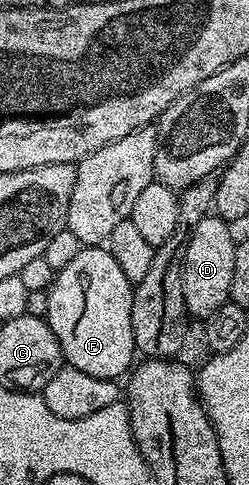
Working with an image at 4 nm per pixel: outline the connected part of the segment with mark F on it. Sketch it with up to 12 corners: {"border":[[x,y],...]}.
{"border":[[106,247],[56,272],[66,364],[110,381],[137,357],[131,281]]}

